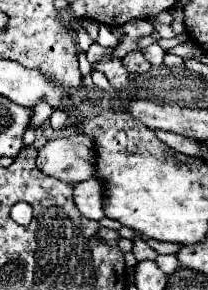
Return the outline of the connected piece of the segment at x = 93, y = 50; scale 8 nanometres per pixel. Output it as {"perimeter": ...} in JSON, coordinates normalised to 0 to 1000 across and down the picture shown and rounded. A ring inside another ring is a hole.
{"perimeter":[[[447,148],[447,155],[428,162],[428,176],[418,176],[418,203],[428,203],[428,217],[524,210],[524,183],[534,183],[534,169],[505,169],[505,162],[486,162],[486,155]]]}

